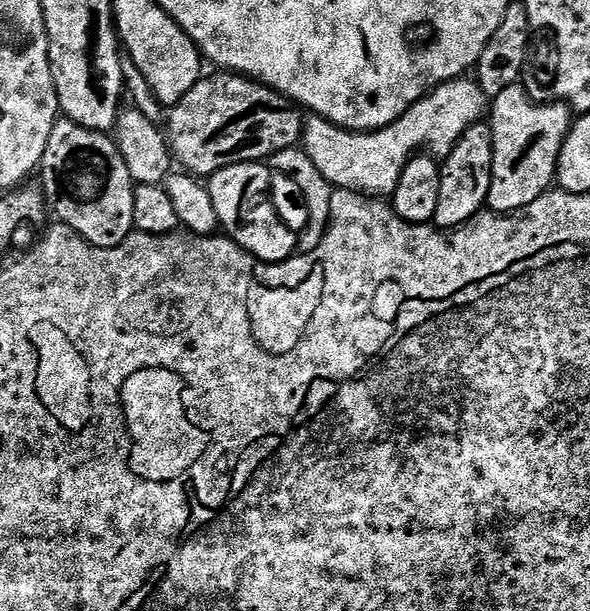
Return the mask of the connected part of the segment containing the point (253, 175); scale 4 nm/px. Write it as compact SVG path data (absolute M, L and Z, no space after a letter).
M266 162L238 163L210 175L205 186L216 209L218 226L227 238L259 262L279 264L296 254L299 235L275 212L270 199L271 179L273 172Z

